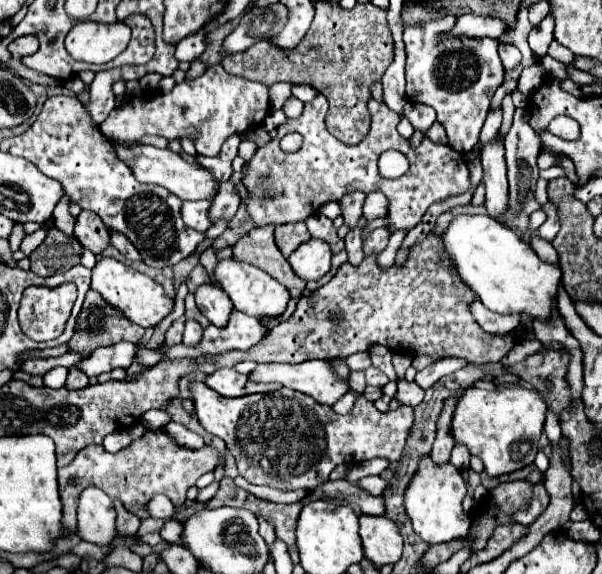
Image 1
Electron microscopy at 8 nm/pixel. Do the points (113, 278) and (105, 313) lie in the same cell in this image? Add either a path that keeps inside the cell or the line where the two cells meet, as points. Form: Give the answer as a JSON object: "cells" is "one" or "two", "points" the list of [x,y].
{"cells":"two","points":[[91,289],[99,292],[108,304],[113,304],[116,308],[119,308],[124,313],[124,316],[127,316],[132,322],[143,326],[145,329]]}

